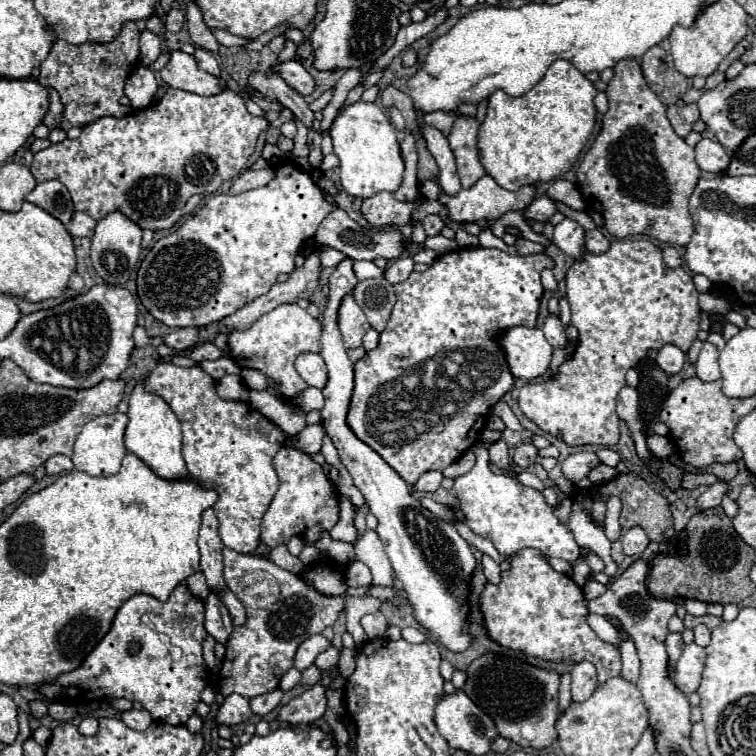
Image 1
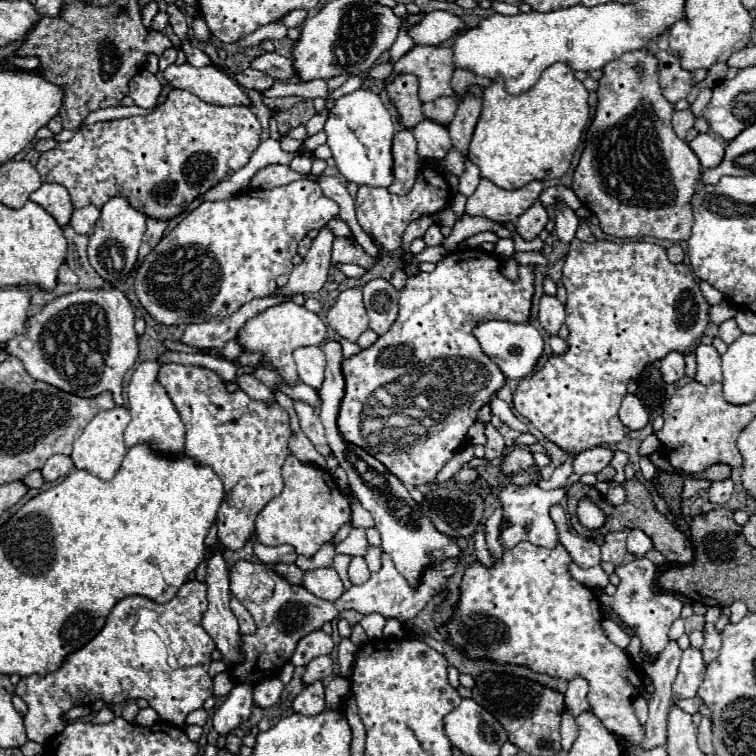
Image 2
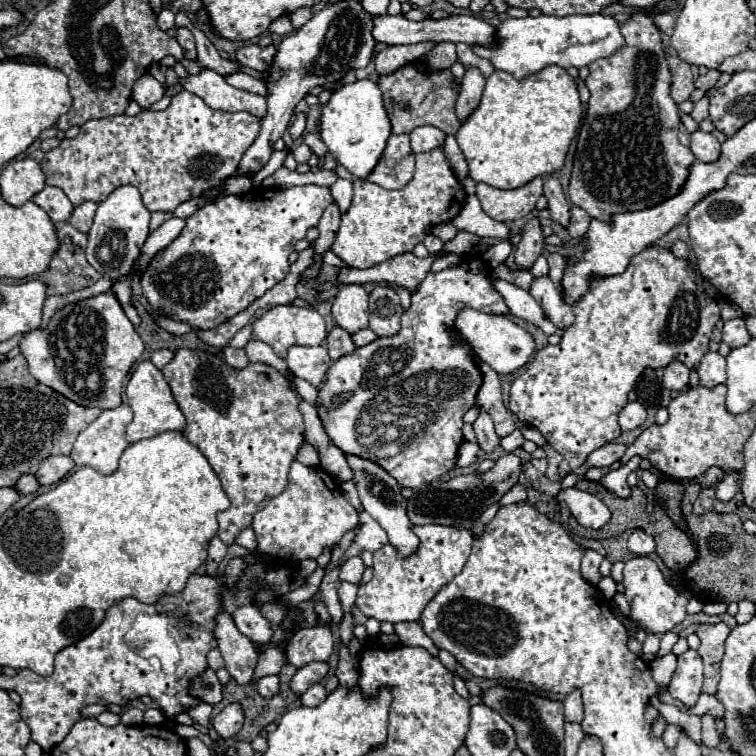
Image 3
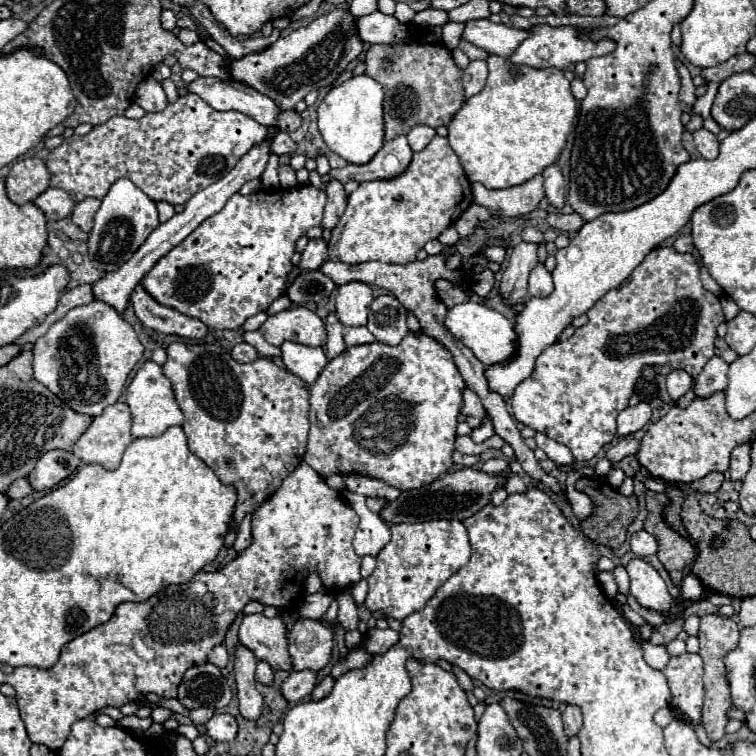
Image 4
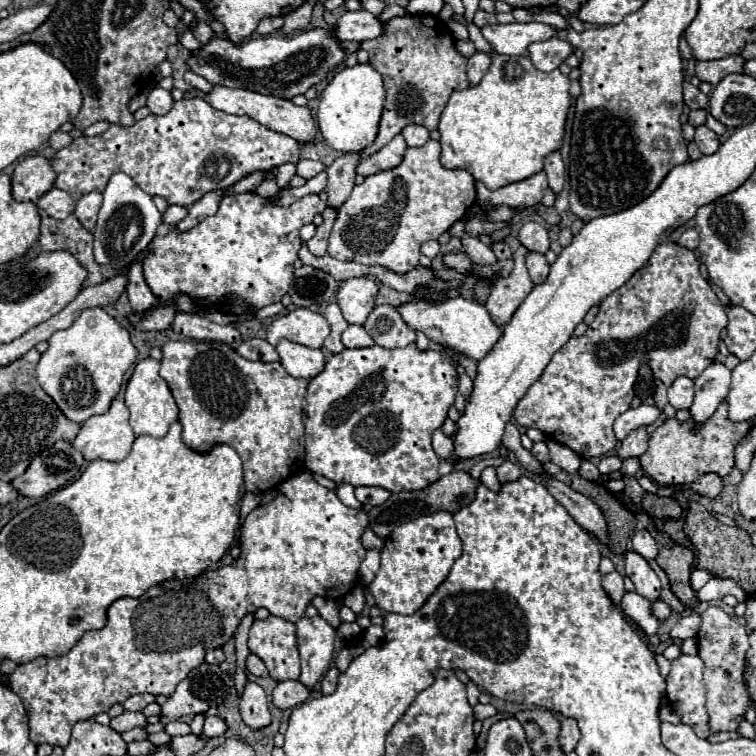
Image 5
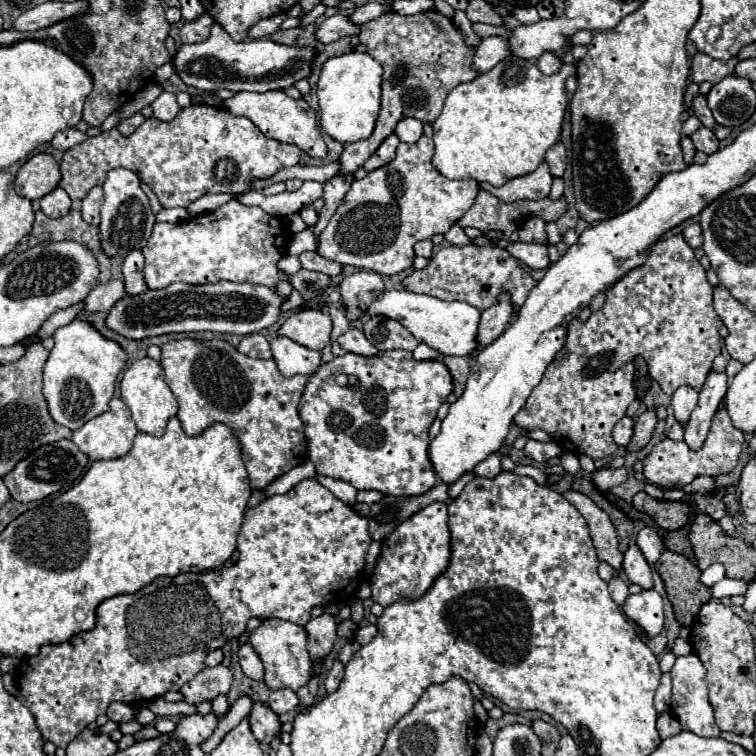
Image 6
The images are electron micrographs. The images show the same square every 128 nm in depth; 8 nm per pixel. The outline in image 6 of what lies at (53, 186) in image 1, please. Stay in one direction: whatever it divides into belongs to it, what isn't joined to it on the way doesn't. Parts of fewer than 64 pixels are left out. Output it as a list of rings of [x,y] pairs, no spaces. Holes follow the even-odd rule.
[[[56,188],[40,200],[40,210],[50,218],[66,216],[70,212],[70,196],[62,188]]]

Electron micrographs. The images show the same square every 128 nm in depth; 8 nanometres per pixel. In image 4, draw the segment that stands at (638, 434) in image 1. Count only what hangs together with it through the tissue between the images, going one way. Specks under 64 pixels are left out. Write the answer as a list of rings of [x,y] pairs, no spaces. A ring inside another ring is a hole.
[[[640,402],[636,406],[628,406],[618,414],[618,436],[630,436],[644,428],[644,424],[650,420],[652,410],[646,402]]]

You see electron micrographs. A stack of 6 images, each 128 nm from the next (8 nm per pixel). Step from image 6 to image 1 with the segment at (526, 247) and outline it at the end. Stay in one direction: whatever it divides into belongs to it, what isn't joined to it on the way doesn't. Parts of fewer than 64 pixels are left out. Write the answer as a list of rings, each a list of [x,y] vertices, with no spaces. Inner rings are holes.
[[[550,314],[550,316],[546,318],[542,330],[544,330],[546,340],[548,340],[554,348],[564,348],[564,346],[568,344],[566,334],[564,334],[564,326],[562,326],[562,322],[560,322],[558,316],[552,316],[552,314]]]

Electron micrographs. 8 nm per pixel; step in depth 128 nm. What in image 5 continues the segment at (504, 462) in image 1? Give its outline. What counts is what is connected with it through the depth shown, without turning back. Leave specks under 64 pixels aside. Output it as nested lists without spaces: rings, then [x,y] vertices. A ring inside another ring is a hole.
[[[456,364],[456,370],[458,370],[458,380],[460,380],[460,388],[458,388],[458,394],[456,394],[456,410],[458,412],[464,412],[466,408],[466,400],[468,396],[472,394],[472,380],[468,378],[468,374],[464,372],[464,368],[460,364]]]

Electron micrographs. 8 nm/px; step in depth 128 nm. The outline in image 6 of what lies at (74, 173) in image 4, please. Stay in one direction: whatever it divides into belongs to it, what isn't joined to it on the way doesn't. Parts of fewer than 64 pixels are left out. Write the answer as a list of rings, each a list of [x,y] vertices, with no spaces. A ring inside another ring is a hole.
[[[192,104],[192,106],[180,108],[180,112],[172,122],[148,118],[130,136],[122,136],[116,128],[112,128],[108,132],[100,132],[98,136],[86,138],[82,144],[66,150],[60,162],[60,172],[62,172],[60,188],[64,188],[72,200],[82,200],[90,192],[90,188],[104,184],[108,170],[122,166],[132,170],[144,184],[148,184],[164,208],[174,208],[174,206],[186,208],[190,202],[198,200],[204,194],[244,192],[248,190],[250,182],[254,182],[256,178],[268,178],[276,174],[280,168],[298,164],[300,154],[302,150],[298,146],[282,144],[278,140],[264,136],[258,130],[258,126],[254,126],[248,118],[232,116],[224,108],[214,108],[208,104]]]

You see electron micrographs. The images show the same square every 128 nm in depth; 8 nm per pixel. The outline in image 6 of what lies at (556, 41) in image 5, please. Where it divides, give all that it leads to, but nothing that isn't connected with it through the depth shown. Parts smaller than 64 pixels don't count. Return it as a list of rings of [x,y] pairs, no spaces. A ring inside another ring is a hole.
[[[544,52],[544,54],[538,58],[536,66],[538,66],[540,72],[544,72],[544,74],[556,74],[556,72],[560,70],[560,66],[562,66],[562,60],[560,60],[554,52]]]

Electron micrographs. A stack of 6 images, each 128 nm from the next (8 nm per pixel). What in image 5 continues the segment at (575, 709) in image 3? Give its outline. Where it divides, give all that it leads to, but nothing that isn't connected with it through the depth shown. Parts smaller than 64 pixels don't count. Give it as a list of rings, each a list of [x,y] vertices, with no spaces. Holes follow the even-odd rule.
[[[564,718],[562,720],[562,732],[560,732],[560,744],[562,750],[568,754],[576,748],[580,738],[580,730],[578,730],[578,722],[574,718]]]

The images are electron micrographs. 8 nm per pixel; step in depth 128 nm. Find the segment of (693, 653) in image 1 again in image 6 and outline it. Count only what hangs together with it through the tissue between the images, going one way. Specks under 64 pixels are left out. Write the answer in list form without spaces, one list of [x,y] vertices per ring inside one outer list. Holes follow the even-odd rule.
[[[696,654],[678,656],[670,674],[672,674],[672,704],[670,704],[670,708],[676,714],[682,730],[690,730],[690,732],[694,732],[698,736],[706,736],[706,738],[720,736],[720,730],[718,730],[714,716],[712,716],[712,706],[708,702],[706,668],[700,662],[700,658]]]

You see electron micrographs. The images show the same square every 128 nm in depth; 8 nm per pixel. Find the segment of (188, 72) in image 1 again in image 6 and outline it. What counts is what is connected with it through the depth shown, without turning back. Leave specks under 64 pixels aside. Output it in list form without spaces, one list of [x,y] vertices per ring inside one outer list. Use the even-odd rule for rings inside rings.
[[[236,92],[232,98],[224,100],[224,108],[232,116],[246,116],[250,118],[268,138],[296,144],[300,150],[304,150],[310,156],[324,158],[326,156],[326,144],[322,140],[322,134],[316,124],[316,114],[314,110],[306,104],[306,100],[294,100],[286,96],[284,92]]]

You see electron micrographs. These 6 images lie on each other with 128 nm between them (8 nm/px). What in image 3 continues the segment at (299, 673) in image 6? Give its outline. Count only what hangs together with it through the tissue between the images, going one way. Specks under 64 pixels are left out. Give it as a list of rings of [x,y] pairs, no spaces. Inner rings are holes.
[[[252,604],[238,606],[238,610],[234,612],[234,622],[236,622],[236,628],[252,642],[266,644],[272,638],[270,622]]]

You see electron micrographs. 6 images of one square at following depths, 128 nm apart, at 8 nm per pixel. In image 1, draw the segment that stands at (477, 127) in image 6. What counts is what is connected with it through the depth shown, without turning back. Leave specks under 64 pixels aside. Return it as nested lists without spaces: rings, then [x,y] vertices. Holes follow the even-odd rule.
[[[556,60],[546,76],[524,96],[514,98],[496,90],[488,98],[488,114],[478,132],[484,170],[506,190],[564,176],[594,132],[596,92],[594,82],[568,60]]]

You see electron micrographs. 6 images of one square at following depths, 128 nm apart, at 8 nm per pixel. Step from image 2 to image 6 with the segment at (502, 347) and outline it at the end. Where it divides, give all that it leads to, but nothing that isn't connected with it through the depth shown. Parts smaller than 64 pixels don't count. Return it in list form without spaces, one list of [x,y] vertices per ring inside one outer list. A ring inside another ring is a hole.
[[[392,290],[384,292],[376,298],[370,308],[366,310],[370,316],[386,316],[398,320],[406,330],[414,334],[418,342],[428,344],[430,348],[438,350],[442,356],[470,356],[478,348],[478,322],[480,310],[470,306],[468,302],[444,302],[440,298],[428,294],[414,294],[406,290]]]

